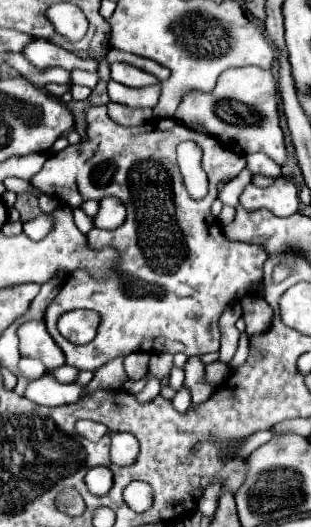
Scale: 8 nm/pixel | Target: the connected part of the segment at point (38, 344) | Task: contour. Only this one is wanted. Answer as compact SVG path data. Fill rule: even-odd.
M43 319L28 321L24 324L17 329L20 353L40 359L46 365L46 369L56 369L64 365L64 355L52 341L50 333L46 331Z

